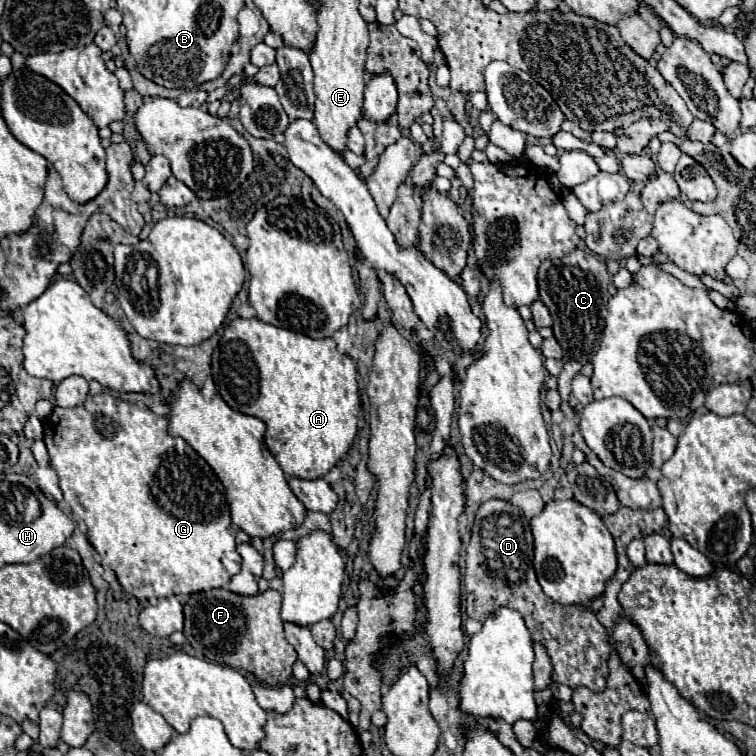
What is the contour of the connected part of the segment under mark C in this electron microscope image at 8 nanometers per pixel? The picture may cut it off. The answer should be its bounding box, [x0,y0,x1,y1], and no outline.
[539,250,611,418]

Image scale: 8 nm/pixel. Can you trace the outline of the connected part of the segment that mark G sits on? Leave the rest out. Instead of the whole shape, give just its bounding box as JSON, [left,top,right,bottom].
[43,392,241,600]

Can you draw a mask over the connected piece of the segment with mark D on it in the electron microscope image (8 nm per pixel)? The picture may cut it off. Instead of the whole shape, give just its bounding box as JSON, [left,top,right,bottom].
[465,500,609,690]

